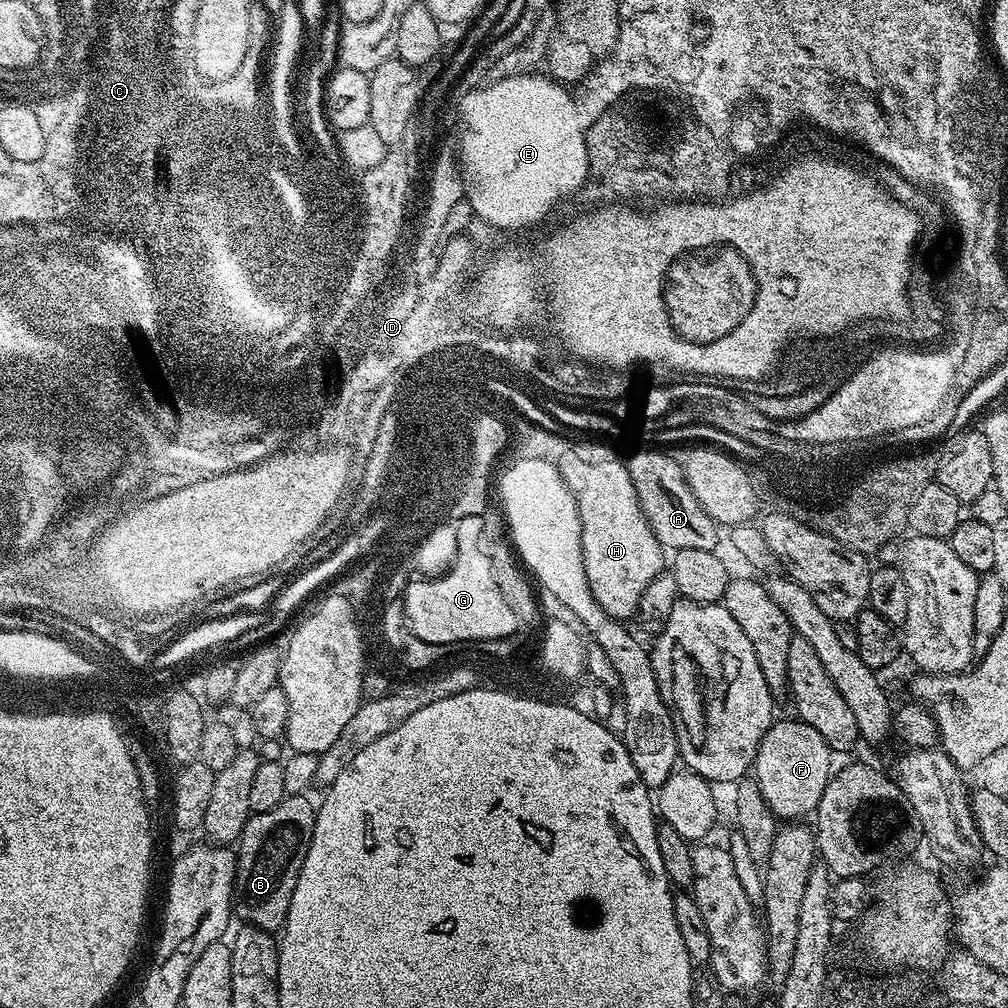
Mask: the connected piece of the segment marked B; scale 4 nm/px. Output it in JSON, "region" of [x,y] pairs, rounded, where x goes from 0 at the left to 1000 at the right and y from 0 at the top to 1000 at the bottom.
{"region":[[[285,789],[272,804],[247,810],[233,842],[234,878],[230,880],[230,900],[235,914],[271,927],[281,922],[288,891],[312,827],[314,799],[306,793],[305,789]]]}

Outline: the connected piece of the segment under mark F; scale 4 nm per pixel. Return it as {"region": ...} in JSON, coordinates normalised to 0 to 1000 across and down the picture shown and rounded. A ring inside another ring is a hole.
{"region":[[[771,713],[762,721],[745,760],[752,784],[756,784],[756,792],[760,792],[760,800],[764,800],[767,810],[778,815],[790,815],[801,806],[802,809],[809,807],[815,784],[819,784],[827,769],[827,747],[819,732],[799,714],[785,713]]]}

